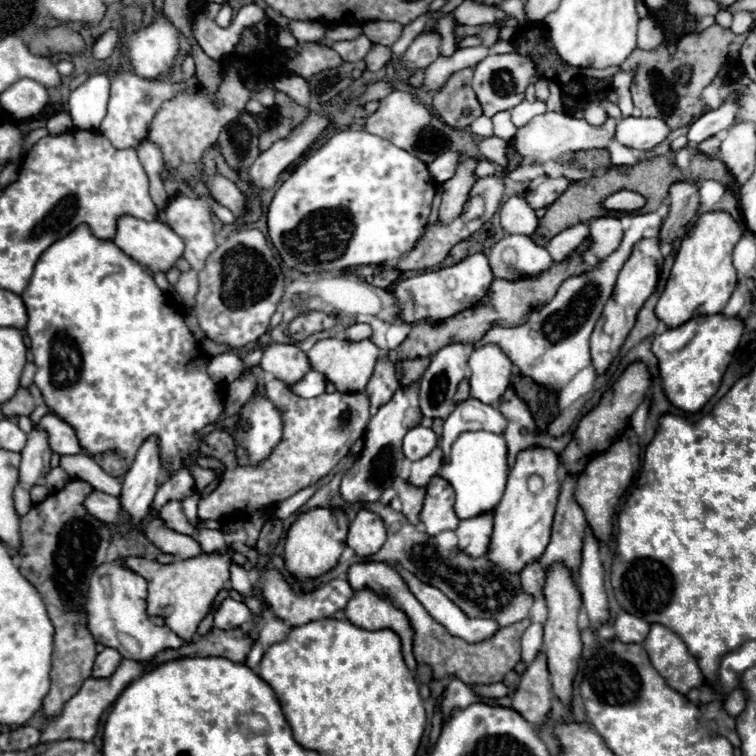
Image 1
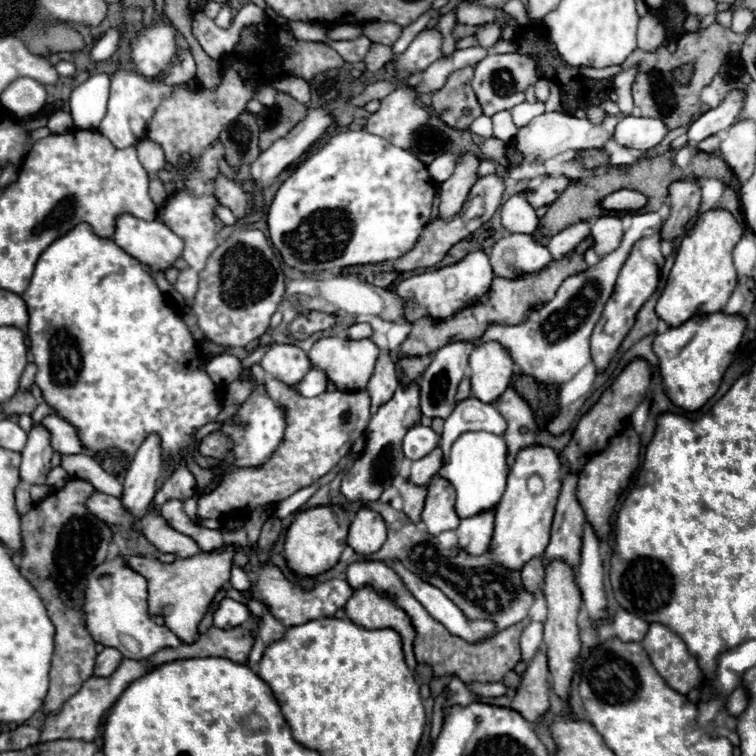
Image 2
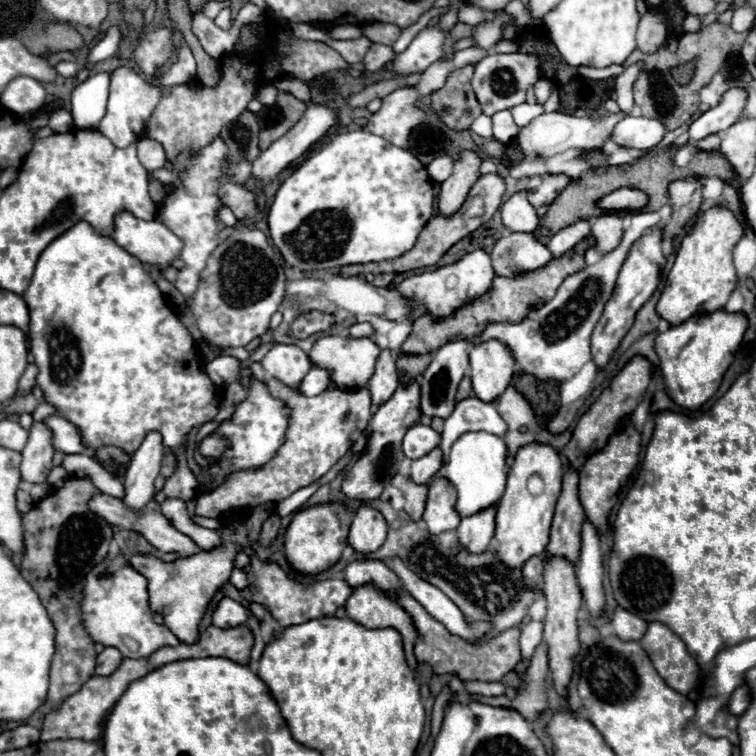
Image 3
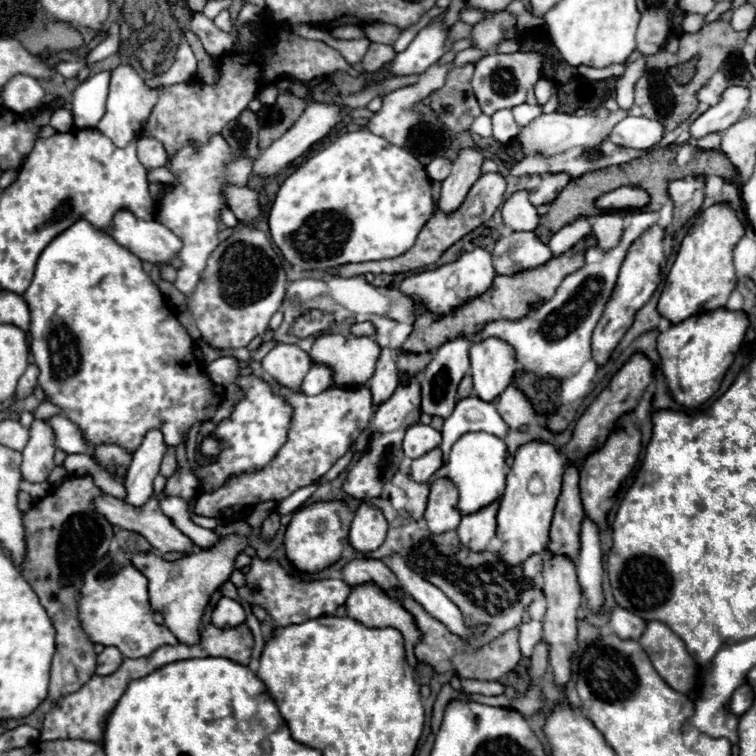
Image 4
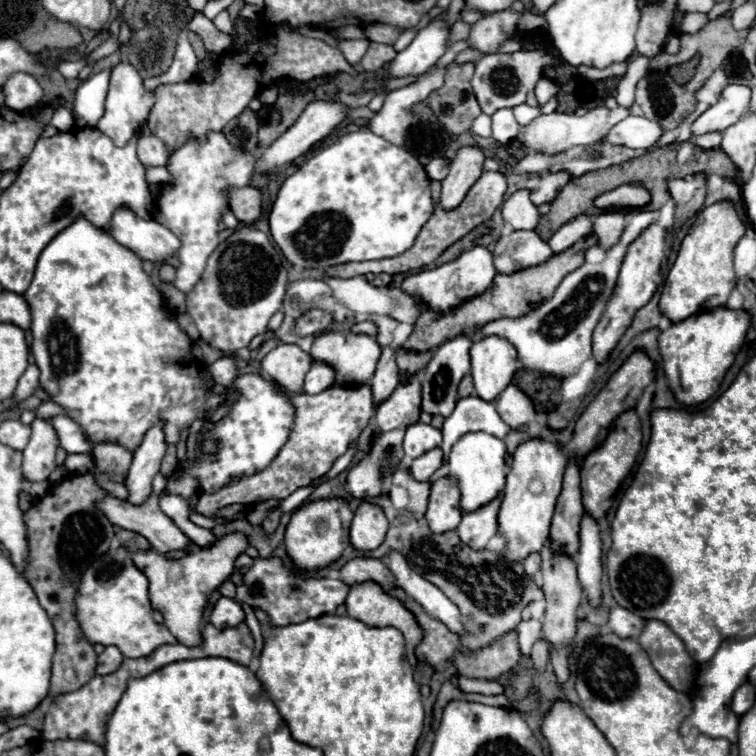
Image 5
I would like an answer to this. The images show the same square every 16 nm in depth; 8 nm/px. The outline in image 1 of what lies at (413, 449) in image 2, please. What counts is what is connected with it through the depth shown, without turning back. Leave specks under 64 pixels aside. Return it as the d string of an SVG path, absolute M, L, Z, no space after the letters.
M418 424L416 428L410 428L404 436L404 456L408 460L420 460L428 456L438 446L438 436L432 428L426 428Z

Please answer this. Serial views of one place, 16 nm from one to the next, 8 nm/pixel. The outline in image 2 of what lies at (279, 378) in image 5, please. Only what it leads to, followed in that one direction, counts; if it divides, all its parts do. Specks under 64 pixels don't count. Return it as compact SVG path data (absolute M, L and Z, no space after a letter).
M272 344L262 358L262 368L288 386L296 386L312 368L308 354L296 344Z

